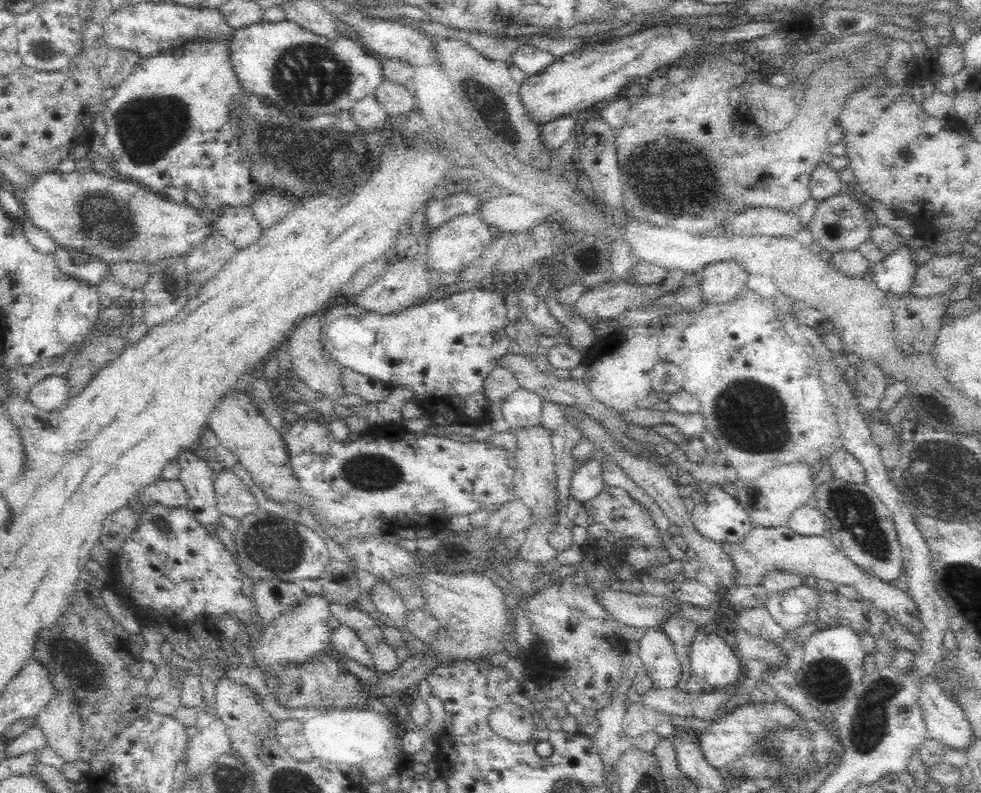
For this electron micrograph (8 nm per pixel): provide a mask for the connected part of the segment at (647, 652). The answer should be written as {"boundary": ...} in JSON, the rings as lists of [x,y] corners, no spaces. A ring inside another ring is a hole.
{"boundary":[[[659,628],[641,631],[640,658],[653,682],[652,689],[664,690],[678,687],[682,667],[674,645]]]}

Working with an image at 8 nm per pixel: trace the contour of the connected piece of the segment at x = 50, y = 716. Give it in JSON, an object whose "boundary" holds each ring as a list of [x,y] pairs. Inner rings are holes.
{"boundary":[[[54,693],[38,714],[35,724],[43,732],[47,746],[59,754],[66,763],[83,759],[83,726],[76,704],[71,701],[69,693]]]}

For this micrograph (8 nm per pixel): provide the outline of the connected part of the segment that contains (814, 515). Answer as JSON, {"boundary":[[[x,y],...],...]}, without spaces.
{"boundary":[[[813,503],[797,508],[787,526],[799,536],[822,537],[830,530],[828,521]]]}

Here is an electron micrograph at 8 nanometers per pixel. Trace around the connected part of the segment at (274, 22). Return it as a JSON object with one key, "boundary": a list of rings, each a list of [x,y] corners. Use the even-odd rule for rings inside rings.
{"boundary":[[[273,13],[268,15],[264,20],[254,23],[244,28],[239,28],[233,31],[231,36],[230,44],[230,60],[233,66],[233,71],[235,72],[238,82],[241,87],[245,90],[247,94],[257,96],[266,106],[278,110],[280,114],[288,114],[288,117],[296,117],[296,119],[316,119],[318,116],[334,115],[338,112],[348,112],[357,100],[368,96],[375,92],[375,88],[383,81],[383,61],[377,56],[369,54],[364,48],[362,48],[358,43],[355,42],[348,34],[343,33],[343,37],[339,38],[332,43],[332,41],[322,38],[320,36],[314,35],[312,32],[305,30],[298,23],[293,21],[287,21],[281,18],[279,15]]]}

